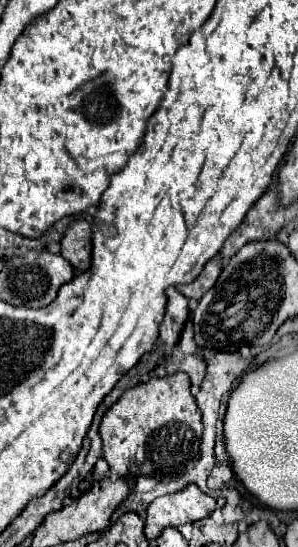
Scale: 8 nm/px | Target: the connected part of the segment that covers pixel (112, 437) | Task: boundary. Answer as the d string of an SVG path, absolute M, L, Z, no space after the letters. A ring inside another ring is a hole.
M175 372L165 378L151 378L147 382L141 382L133 388L129 388L121 400L117 400L103 416L99 426L99 436L103 440L103 458L115 470L119 476L127 476L133 472L135 476L151 474L151 476L163 476L165 480L171 480L177 474L183 474L185 468L199 456L199 444L201 444L201 412L195 404L193 394L189 392L189 376L185 372Z

